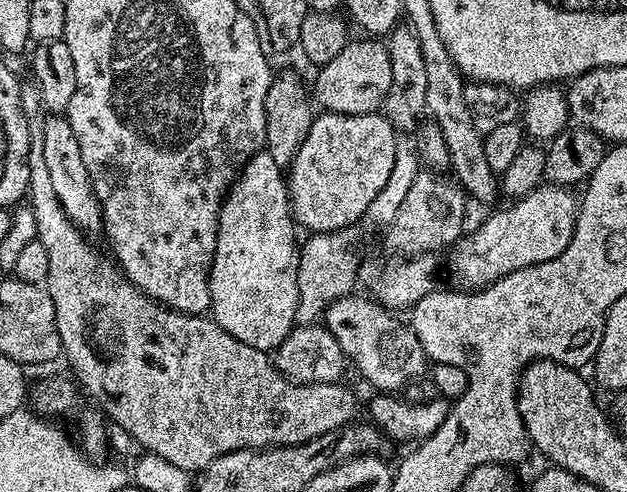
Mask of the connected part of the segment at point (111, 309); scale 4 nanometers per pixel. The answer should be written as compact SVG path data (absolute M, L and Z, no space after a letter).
M24 82L20 86L20 105L24 110L24 116L28 120L28 134L30 137L28 145L28 190L26 198L30 203L35 221L38 222L36 239L42 242L42 246L46 246L46 254L49 256L50 274L48 275L46 287L50 298L54 302L54 314L58 322L58 334L60 335L63 359L65 361L68 359L68 364L72 367L73 372L71 375L78 381L79 387L85 393L88 391L101 404L99 407L102 409L103 415L111 423L122 426L122 430L130 430L130 434L134 434L134 438L138 438L141 449L145 453L160 455L167 462L172 462L191 474L199 473L207 464L214 462L214 458L218 458L227 452L242 450L243 448L281 448L282 446L290 446L291 444L301 444L302 442L308 442L310 438L316 438L322 434L326 434L330 430L353 423L357 419L356 396L350 389L343 388L345 386L343 383L296 384L293 380L287 380L276 368L273 357L271 355L267 356L263 352L263 347L255 344L247 344L238 338L234 338L232 333L222 330L222 326L216 323L215 319L209 318L207 315L189 316L186 312L174 312L172 309L164 307L158 301L153 300L151 296L146 295L141 288L137 288L107 255L105 255L106 257L100 256L99 250L88 241L91 239L72 223L72 219L68 217L66 210L62 210L62 202L58 202L58 193L54 190L52 179L50 179L50 173L46 166L46 158L42 158L42 105L40 102L40 86L39 83L31 83L27 84L27 82Z

